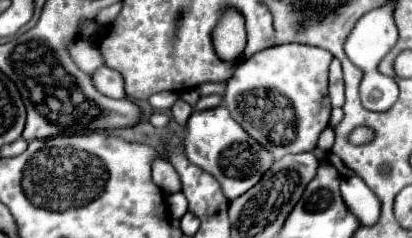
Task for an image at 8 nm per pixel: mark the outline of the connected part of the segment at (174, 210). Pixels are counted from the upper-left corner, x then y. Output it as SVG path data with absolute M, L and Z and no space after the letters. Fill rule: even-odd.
M173 193L167 197L167 205L169 205L169 213L173 219L181 219L187 213L187 201L183 193Z

